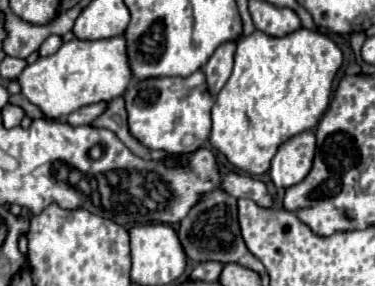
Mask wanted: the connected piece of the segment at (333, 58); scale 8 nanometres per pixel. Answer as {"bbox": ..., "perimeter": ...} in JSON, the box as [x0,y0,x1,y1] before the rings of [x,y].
{"bbox":[209,28,343,176],"perimeter":[[[299,28],[297,32],[287,34],[283,38],[273,38],[263,34],[261,30],[255,30],[253,34],[239,40],[233,62],[233,72],[217,94],[215,104],[211,108],[213,128],[209,134],[209,142],[211,148],[225,154],[225,158],[239,170],[253,176],[263,176],[269,170],[271,158],[283,142],[287,142],[295,134],[313,130],[317,126],[319,118],[329,106],[331,84],[343,62],[343,56],[329,36],[307,28]]]}

